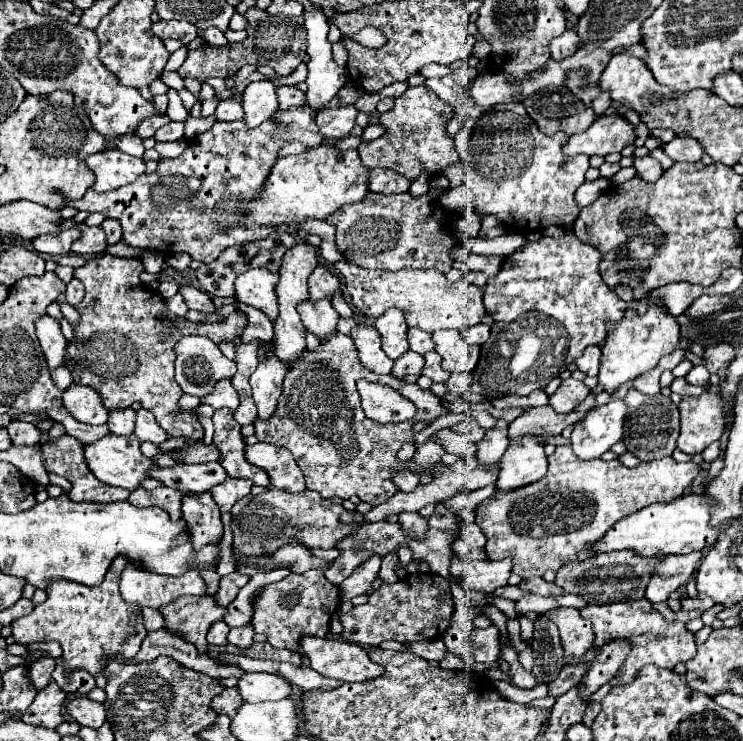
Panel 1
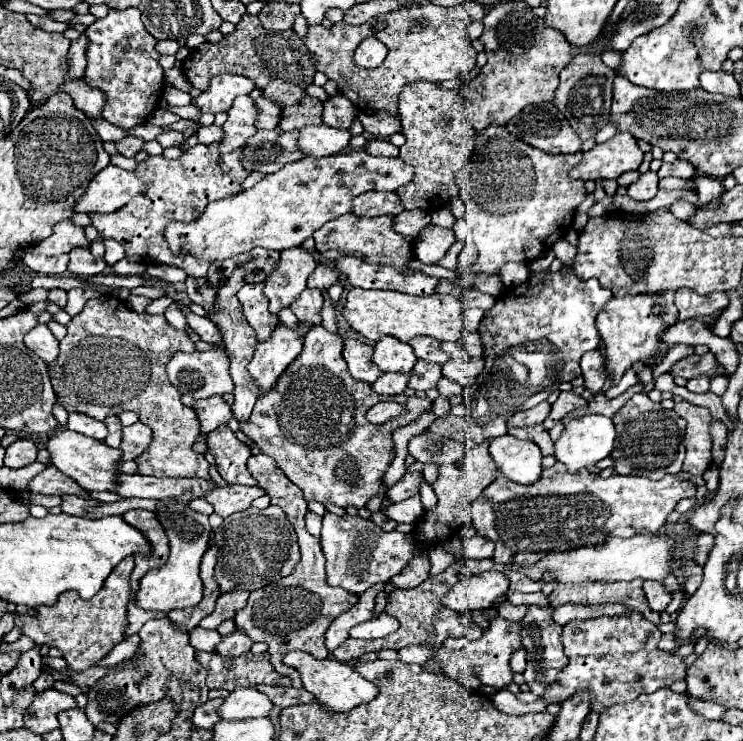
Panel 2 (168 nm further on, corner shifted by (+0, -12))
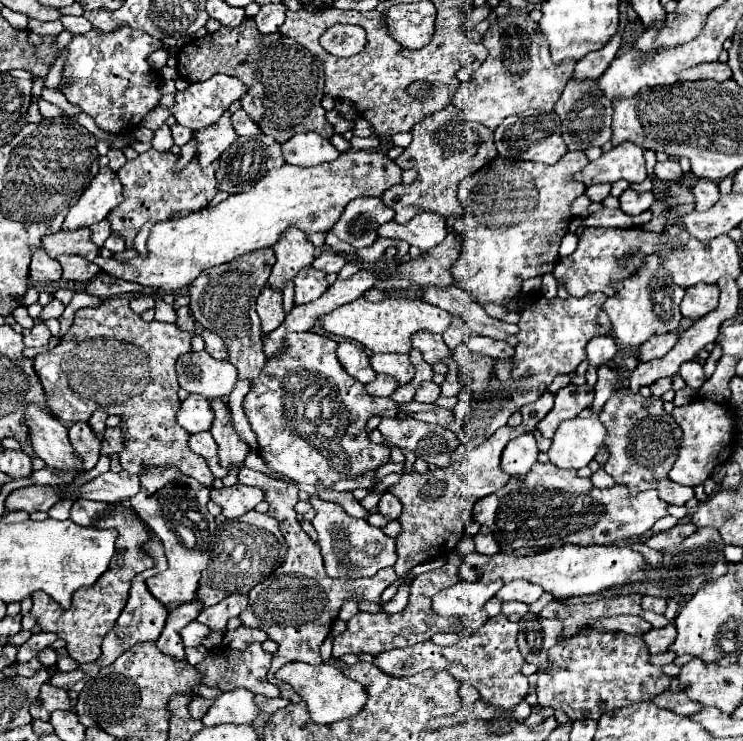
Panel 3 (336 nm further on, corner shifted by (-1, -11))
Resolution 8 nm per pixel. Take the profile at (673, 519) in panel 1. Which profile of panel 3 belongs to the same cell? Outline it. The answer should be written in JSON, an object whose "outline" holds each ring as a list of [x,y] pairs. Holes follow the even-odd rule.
{"outline":[[[566,545],[560,549],[552,549],[552,551],[544,551],[544,553],[536,553],[536,555],[528,555],[528,557],[516,557],[516,555],[506,555],[506,553],[498,553],[498,555],[480,555],[480,553],[468,553],[460,565],[460,579],[474,583],[480,581],[482,577],[490,577],[490,575],[498,575],[498,579],[502,579],[504,583],[510,583],[514,579],[524,579],[528,583],[536,583],[540,585],[546,593],[566,599],[566,597],[574,597],[574,595],[590,595],[590,593],[598,593],[602,589],[608,589],[612,585],[620,587],[628,581],[636,581],[636,579],[646,579],[648,573],[642,569],[644,559],[634,553],[630,547],[626,545],[590,545],[590,547],[578,547],[578,545]]]}

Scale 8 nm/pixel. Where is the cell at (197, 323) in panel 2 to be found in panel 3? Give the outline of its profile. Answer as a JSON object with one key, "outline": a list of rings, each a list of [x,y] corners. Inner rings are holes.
{"outline":[[[202,331],[202,339],[206,343],[206,351],[220,361],[228,361],[228,349],[224,345],[222,339],[218,339],[218,335],[214,335],[212,331]]]}

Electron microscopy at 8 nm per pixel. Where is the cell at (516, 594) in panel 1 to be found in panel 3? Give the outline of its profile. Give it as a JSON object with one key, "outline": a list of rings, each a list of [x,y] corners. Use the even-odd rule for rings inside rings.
{"outline":[[[510,601],[510,603],[502,603],[502,613],[504,613],[510,621],[520,621],[520,617],[522,617],[526,611],[524,611],[522,603]]]}

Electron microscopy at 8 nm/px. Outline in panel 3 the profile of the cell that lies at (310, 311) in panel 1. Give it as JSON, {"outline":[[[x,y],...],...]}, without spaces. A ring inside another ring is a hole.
{"outline":[[[304,267],[294,277],[294,285],[296,285],[296,295],[294,295],[296,305],[304,305],[304,303],[314,301],[330,287],[326,281],[326,273],[318,271],[314,267]]]}

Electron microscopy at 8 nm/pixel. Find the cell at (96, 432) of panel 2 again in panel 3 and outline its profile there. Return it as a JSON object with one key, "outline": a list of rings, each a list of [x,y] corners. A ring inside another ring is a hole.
{"outline":[[[74,423],[68,429],[68,437],[74,453],[82,459],[82,469],[90,471],[100,457],[100,439],[90,431],[86,423]]]}

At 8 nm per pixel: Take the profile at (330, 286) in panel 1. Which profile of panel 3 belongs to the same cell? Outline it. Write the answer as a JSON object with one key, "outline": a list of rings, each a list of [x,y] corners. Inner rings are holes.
{"outline":[[[322,251],[322,253],[314,259],[312,267],[314,267],[314,269],[322,269],[322,271],[326,271],[326,273],[338,273],[338,271],[346,265],[346,261],[348,261],[348,255],[344,255],[344,253]]]}

